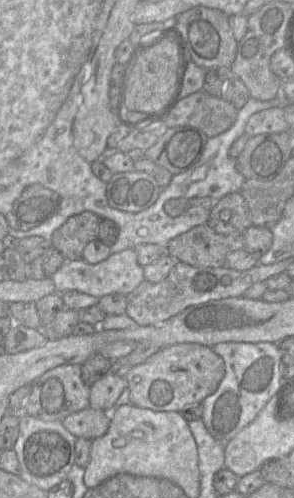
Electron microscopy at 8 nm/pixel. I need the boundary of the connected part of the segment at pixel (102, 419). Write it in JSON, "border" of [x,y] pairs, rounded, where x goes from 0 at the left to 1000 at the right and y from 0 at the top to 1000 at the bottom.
{"border":[[[296,817],[214,841],[211,851],[259,880],[316,884],[367,865],[374,827]]]}

